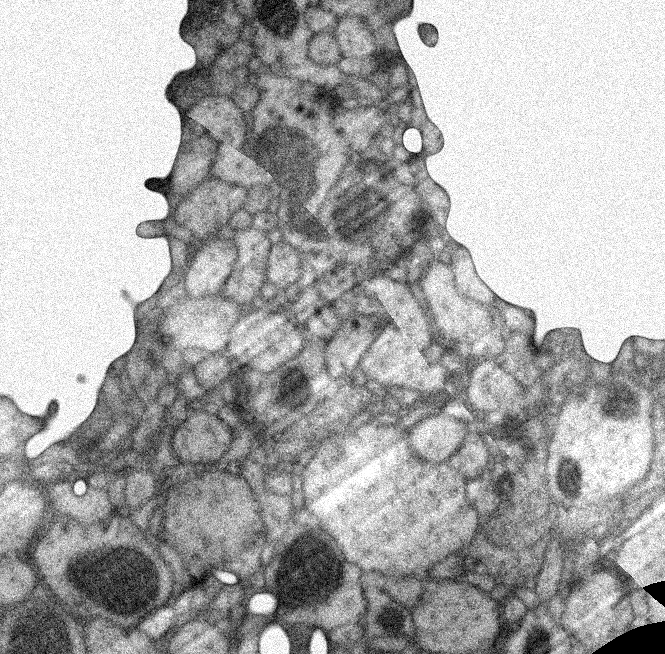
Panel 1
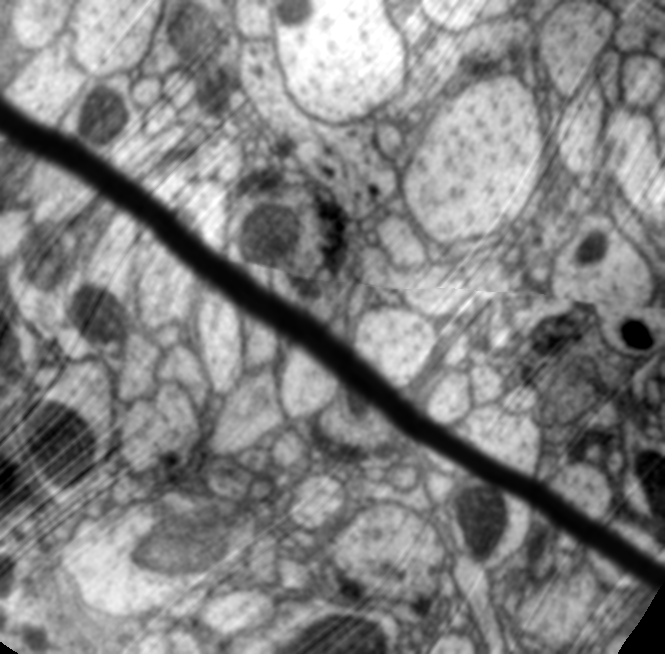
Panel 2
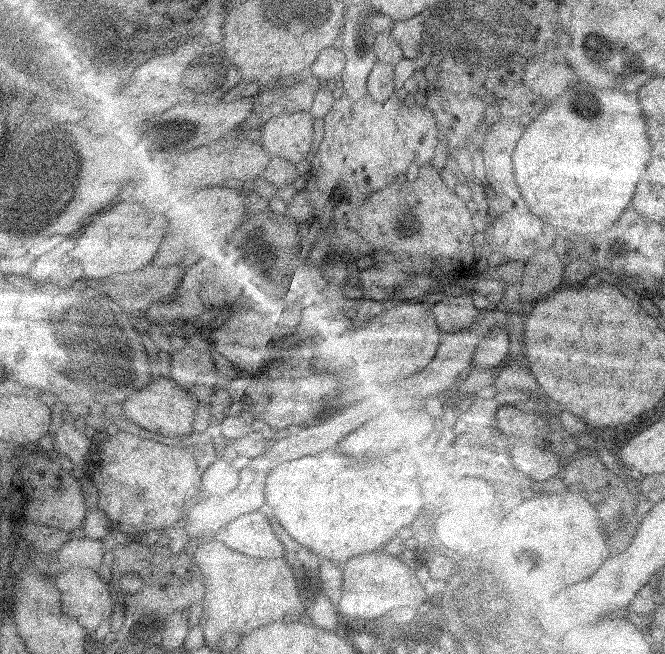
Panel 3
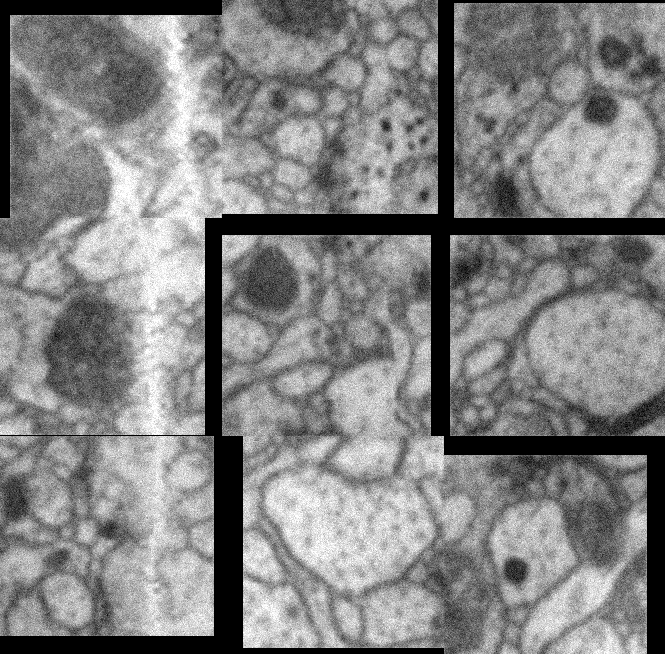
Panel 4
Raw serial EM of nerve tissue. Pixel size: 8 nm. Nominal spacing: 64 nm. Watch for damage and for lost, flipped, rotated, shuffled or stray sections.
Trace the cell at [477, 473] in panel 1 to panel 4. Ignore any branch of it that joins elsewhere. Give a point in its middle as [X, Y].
[423, 456]

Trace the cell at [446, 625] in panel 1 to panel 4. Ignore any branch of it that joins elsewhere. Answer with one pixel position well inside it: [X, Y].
[405, 611]

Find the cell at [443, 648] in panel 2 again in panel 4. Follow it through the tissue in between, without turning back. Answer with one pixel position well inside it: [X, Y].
[69, 599]

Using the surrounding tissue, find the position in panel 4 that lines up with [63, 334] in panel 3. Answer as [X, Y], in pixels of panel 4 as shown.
[55, 344]

